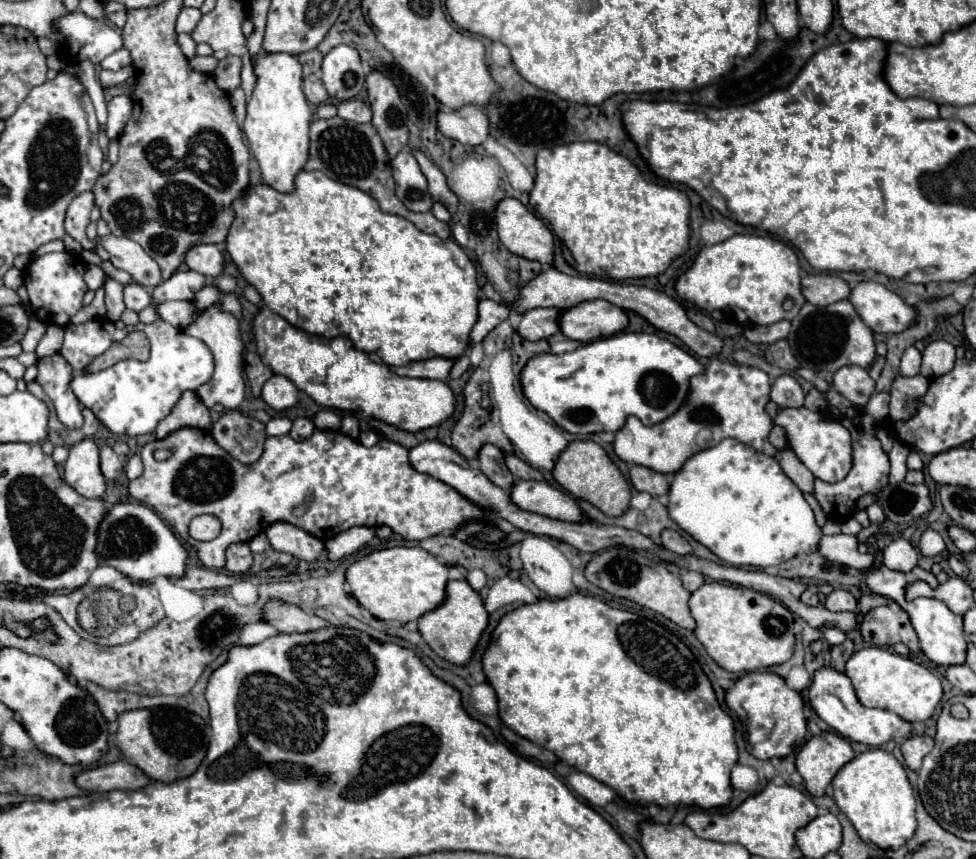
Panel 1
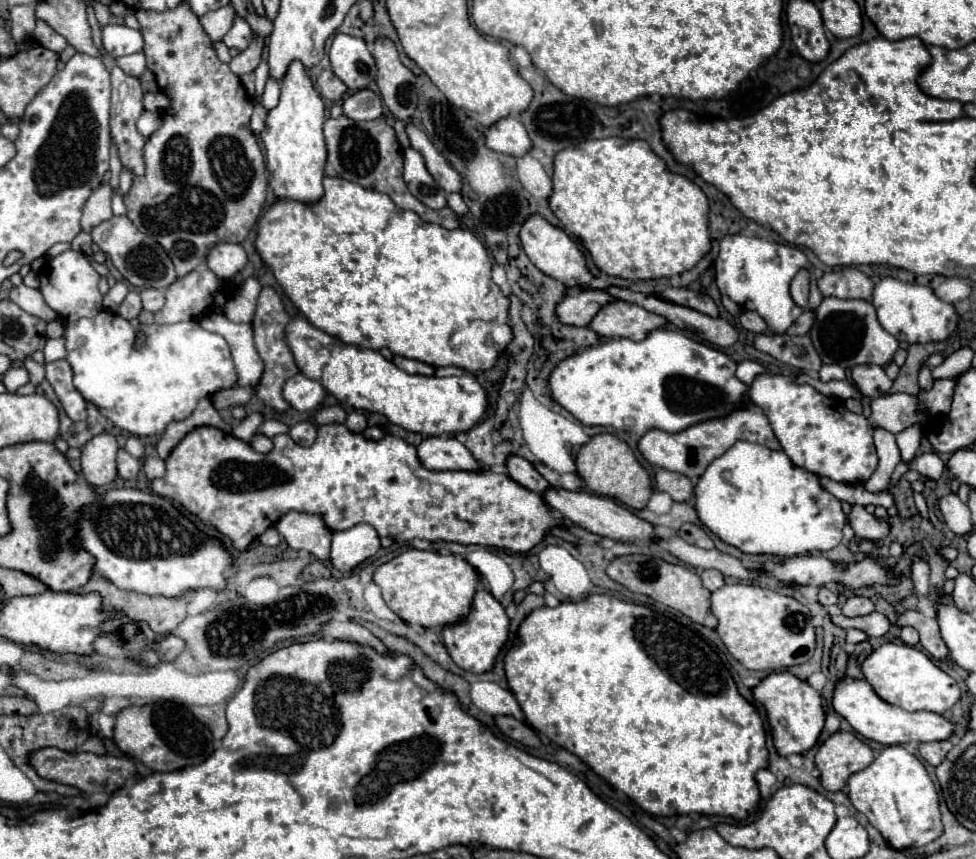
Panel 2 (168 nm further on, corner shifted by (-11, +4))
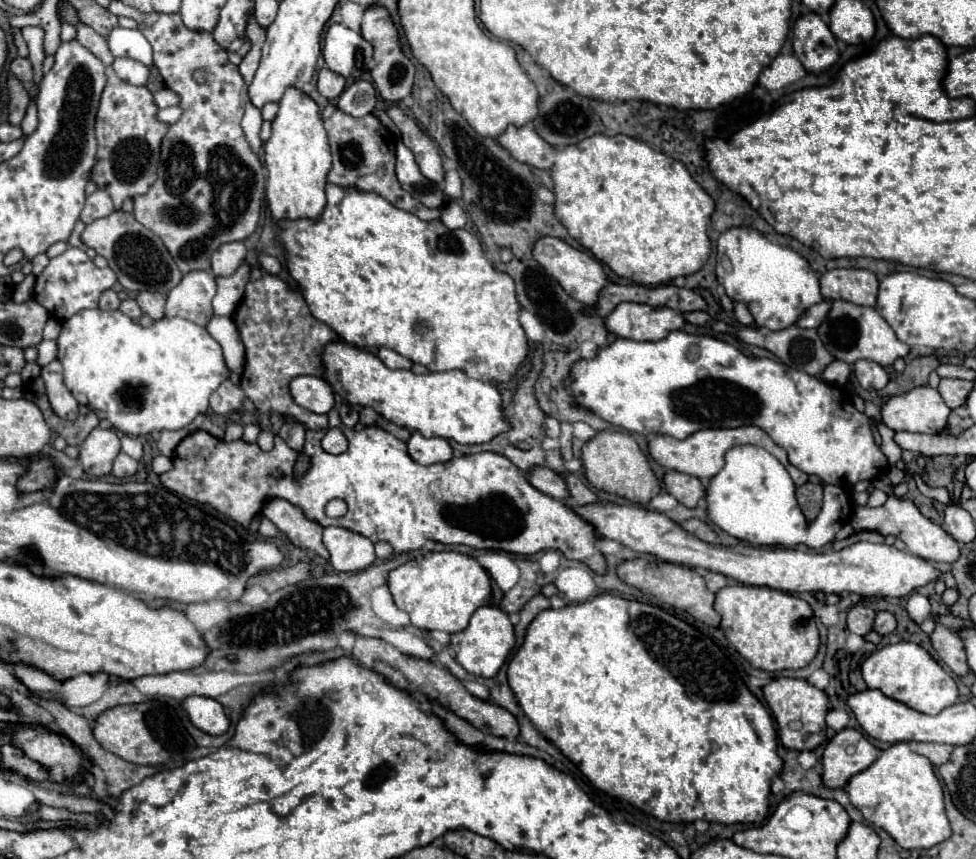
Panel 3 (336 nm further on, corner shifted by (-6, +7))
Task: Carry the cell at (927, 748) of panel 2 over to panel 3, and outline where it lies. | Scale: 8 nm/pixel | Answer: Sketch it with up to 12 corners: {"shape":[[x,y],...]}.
{"shape":[[918,743],[916,753],[936,767],[950,759],[952,745]]}

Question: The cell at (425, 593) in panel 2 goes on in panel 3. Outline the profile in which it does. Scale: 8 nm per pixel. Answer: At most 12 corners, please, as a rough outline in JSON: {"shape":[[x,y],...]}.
{"shape":[[438,551],[390,571],[394,603],[422,631],[464,631],[490,605],[474,557]]}

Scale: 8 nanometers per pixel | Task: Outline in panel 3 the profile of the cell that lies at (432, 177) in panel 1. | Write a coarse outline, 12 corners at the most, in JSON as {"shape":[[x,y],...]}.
{"shape":[[398,105],[386,113],[414,153],[422,175],[444,179],[436,143]]}

